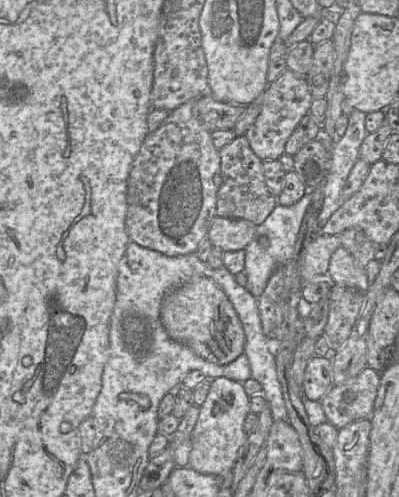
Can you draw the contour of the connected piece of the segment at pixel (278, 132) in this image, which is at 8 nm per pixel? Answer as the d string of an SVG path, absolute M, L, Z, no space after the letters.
M286 69L261 94L261 111L245 133L253 152L261 160L278 160L285 153L285 145L301 119L309 113L314 97L306 78Z

